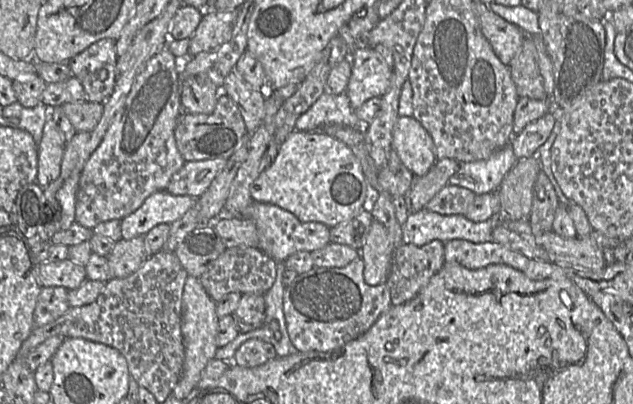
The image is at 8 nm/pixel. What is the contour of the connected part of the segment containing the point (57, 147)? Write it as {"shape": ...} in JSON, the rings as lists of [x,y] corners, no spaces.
{"shape":[[[48,120],[38,144],[38,173],[36,184],[43,189],[58,179],[61,173],[61,161],[66,147],[66,138],[61,129],[52,120]]]}

